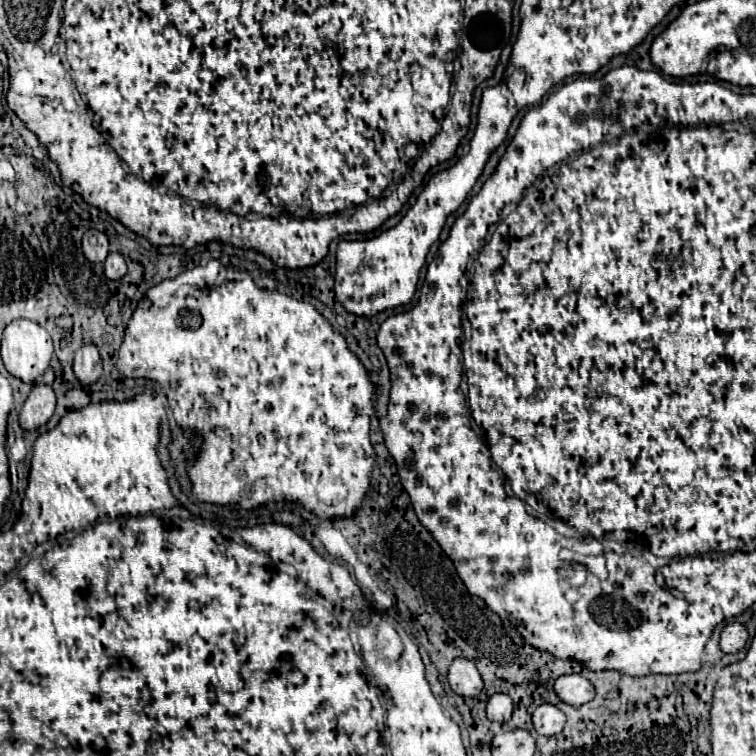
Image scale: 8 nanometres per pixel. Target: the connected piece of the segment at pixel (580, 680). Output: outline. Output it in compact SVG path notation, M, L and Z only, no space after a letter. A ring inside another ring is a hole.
M562 675L554 683L554 693L568 705L584 705L594 697L594 687L582 675Z

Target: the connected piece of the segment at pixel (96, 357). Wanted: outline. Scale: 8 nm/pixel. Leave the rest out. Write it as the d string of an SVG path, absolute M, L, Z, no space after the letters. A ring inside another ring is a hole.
M84 343L74 355L74 375L82 385L92 385L102 377L102 361L94 343Z

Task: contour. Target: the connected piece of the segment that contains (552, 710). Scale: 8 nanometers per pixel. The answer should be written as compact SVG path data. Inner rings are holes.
M546 703L546 705L540 705L532 713L532 723L534 723L534 729L536 729L538 735L552 737L552 735L558 735L564 729L566 717L558 707Z

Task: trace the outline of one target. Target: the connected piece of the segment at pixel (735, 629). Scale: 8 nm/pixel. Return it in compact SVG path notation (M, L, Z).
M730 623L722 629L720 635L720 649L724 653L738 653L740 649L744 649L748 641L748 631L744 629L742 623Z

